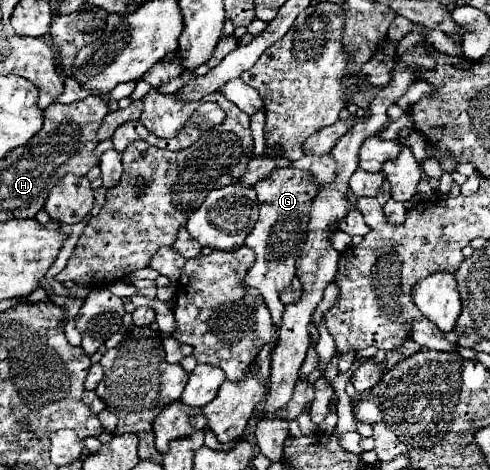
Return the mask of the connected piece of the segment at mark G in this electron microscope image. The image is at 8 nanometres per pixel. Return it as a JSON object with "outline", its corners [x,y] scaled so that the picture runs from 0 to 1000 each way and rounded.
{"outline":[[[561,355],[549,377],[524,385],[520,406],[529,411],[529,436],[537,436],[529,453],[529,470],[520,487],[504,500],[500,521],[520,538],[520,560],[512,564],[500,602],[520,611],[537,632],[545,657],[553,662],[557,696],[573,696],[573,670],[582,649],[569,640],[569,628],[594,606],[594,594],[606,577],[606,547],[614,543],[618,513],[627,509],[631,479],[631,436],[635,411],[643,411],[643,389],[635,368],[602,360],[602,355]]]}

